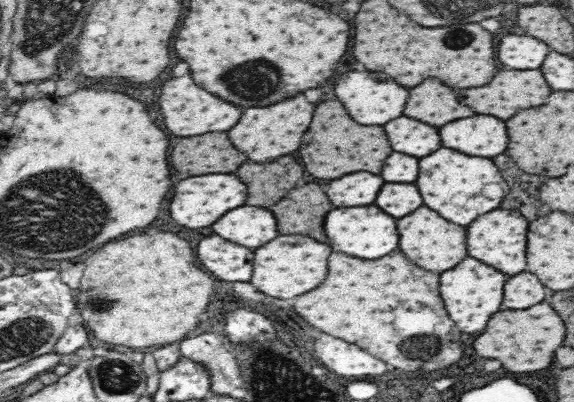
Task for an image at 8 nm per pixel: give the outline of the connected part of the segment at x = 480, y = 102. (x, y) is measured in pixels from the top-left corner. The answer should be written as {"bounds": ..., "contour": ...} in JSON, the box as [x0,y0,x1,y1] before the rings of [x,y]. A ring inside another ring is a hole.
{"bounds":[456,70,550,120],"contour":[[[500,70],[490,84],[480,86],[480,88],[456,90],[456,94],[460,102],[464,102],[466,106],[472,106],[478,114],[492,114],[502,120],[508,120],[518,110],[542,106],[544,102],[548,102],[550,86],[546,84],[544,74],[540,70]]]}

